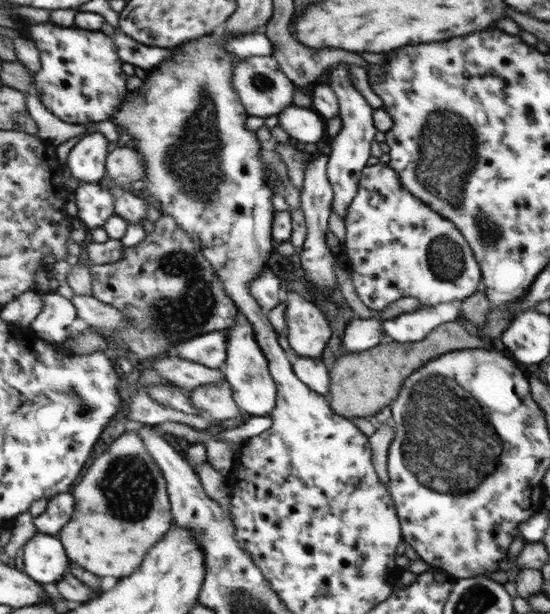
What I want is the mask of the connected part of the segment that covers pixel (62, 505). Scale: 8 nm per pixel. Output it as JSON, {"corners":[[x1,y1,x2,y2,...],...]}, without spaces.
{"corners":[[71,493,57,494,49,500,47,511,34,517,38,533,59,533,75,511,75,497]]}

